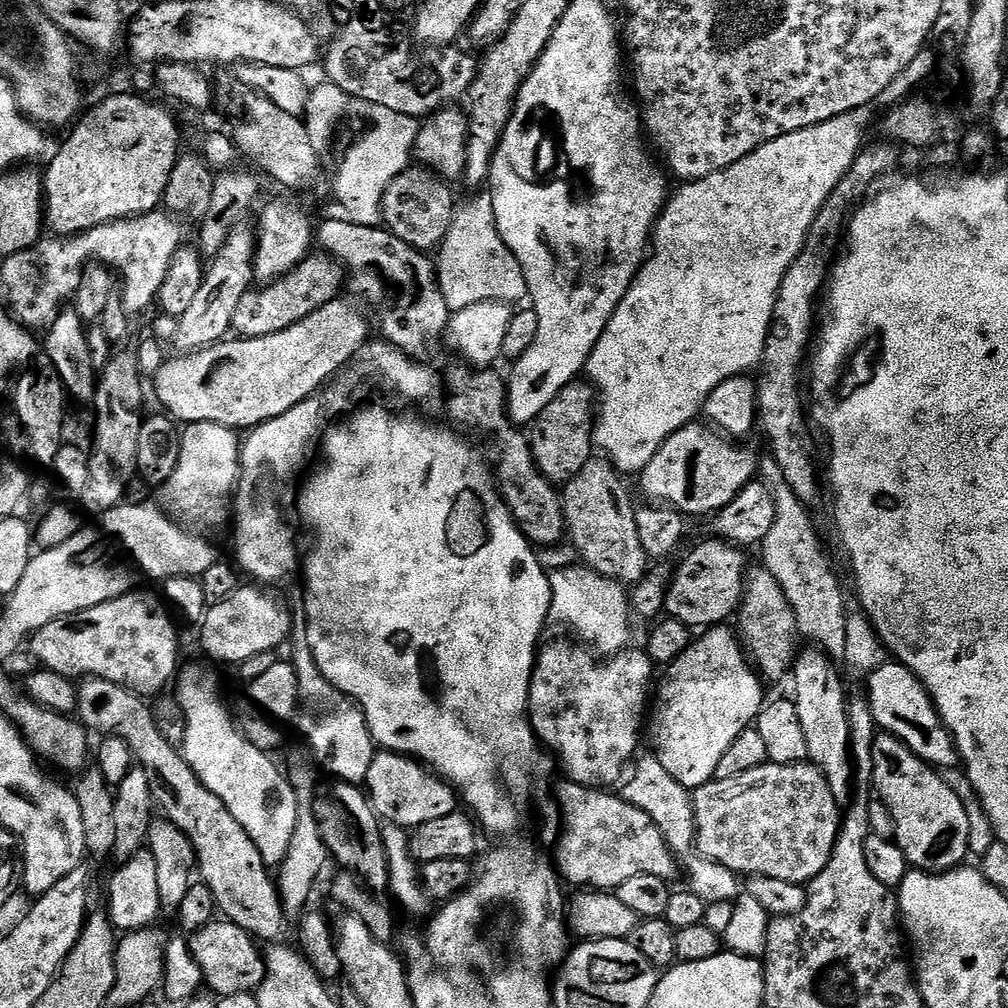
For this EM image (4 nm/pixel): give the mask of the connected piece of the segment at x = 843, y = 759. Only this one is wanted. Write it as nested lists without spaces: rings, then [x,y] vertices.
[[[816,646],[797,655],[790,673],[790,680],[796,683],[794,703],[798,710],[798,722],[802,722],[802,734],[806,734],[808,760],[830,782],[834,798],[844,802],[854,792],[854,761],[850,742],[850,722],[848,721],[849,689],[844,689],[844,680],[840,677],[837,665],[827,653]]]

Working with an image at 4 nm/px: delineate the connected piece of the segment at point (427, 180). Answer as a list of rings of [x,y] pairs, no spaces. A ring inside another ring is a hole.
[[[409,166],[385,190],[383,223],[402,242],[421,250],[439,249],[456,216],[458,200],[452,197],[449,181],[423,166]]]

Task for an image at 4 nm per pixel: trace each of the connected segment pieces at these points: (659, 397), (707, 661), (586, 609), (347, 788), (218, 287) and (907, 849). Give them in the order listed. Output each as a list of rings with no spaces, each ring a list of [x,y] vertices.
[[[867,104],[858,110],[848,111],[838,118],[828,120],[826,123],[814,127],[803,128],[791,132],[781,140],[766,142],[758,150],[754,150],[746,158],[734,162],[726,170],[718,170],[701,180],[694,180],[675,189],[674,195],[669,199],[656,221],[655,229],[650,241],[650,255],[645,259],[640,273],[634,278],[630,290],[622,298],[618,310],[610,318],[602,338],[594,346],[588,359],[586,376],[594,385],[598,393],[598,415],[595,419],[595,447],[614,465],[621,474],[639,474],[658,454],[663,441],[671,438],[672,433],[687,424],[693,423],[702,412],[702,391],[700,392],[700,376],[708,376],[709,385],[721,384],[727,376],[743,376],[751,373],[751,368],[759,369],[764,359],[764,347],[768,341],[768,331],[772,329],[772,315],[778,298],[778,290],[782,286],[782,278],[790,270],[790,266],[804,251],[809,243],[808,236],[812,232],[812,224],[822,206],[834,194],[838,182],[849,172],[850,166],[860,155],[866,139],[866,126],[874,118],[875,105]]]
[[[728,626],[709,627],[701,640],[700,637],[693,639],[686,651],[667,665],[665,672],[668,673],[661,684],[659,681],[658,691],[654,696],[654,707],[650,712],[652,744],[656,747],[653,748],[654,754],[658,762],[662,762],[666,774],[670,774],[670,778],[689,790],[701,788],[714,779],[722,756],[734,746],[734,742],[744,731],[755,725],[756,718],[766,703],[765,685],[757,669],[750,663],[737,633],[733,629],[732,632]]]
[[[577,564],[549,575],[552,588],[549,619],[555,624],[572,628],[581,641],[592,645],[595,651],[611,658],[625,651],[633,642],[632,608],[629,591],[617,580],[598,575],[587,566]]]
[[[336,782],[331,786],[333,788],[325,794],[324,800],[317,799],[314,804],[316,823],[321,827],[320,837],[328,847],[331,859],[337,860],[344,867],[341,869],[359,877],[369,889],[387,889],[390,881],[388,859],[384,853],[382,821],[372,809],[371,800],[357,785]]]
[[[243,223],[230,232],[226,246],[222,246],[222,250],[214,257],[204,273],[202,290],[198,290],[194,303],[188,307],[186,314],[178,318],[178,334],[174,341],[177,353],[200,352],[203,348],[219,344],[232,332],[238,302],[242,302],[242,294],[253,291],[256,280],[258,236],[248,227],[247,223]]]
[[[887,734],[877,735],[872,753],[874,754],[874,774],[872,775],[874,792],[893,816],[896,827],[895,841],[906,854],[909,865],[922,872],[937,874],[961,867],[967,861],[964,859],[969,859],[970,856],[968,850],[970,818],[966,818],[966,806],[962,806],[958,794],[954,794],[954,790],[950,790],[950,786],[942,782],[937,769],[915,756],[898,738]]]

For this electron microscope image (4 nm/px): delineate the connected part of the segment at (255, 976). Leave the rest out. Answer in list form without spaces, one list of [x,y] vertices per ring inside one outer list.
[[[220,918],[217,921],[217,924],[209,922],[191,933],[192,956],[202,970],[205,985],[209,989],[212,987],[217,997],[239,992],[255,993],[264,981],[264,956],[256,949],[257,941],[246,930],[234,926],[229,920]]]

